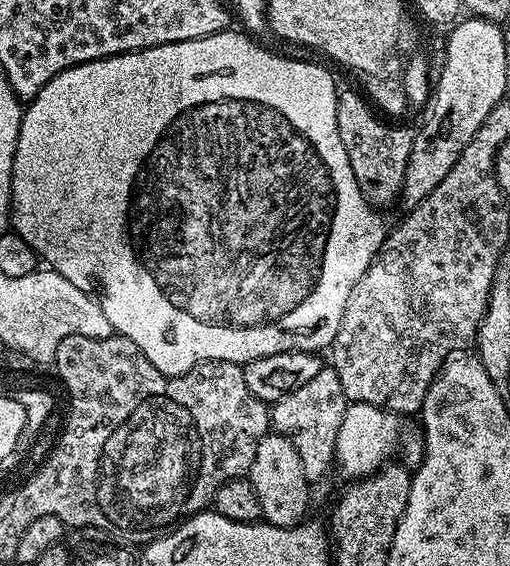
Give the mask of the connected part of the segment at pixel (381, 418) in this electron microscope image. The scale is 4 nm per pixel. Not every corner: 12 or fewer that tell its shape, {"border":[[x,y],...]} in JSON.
{"border":[[349,402],[338,428],[338,470],[373,474],[401,446],[419,466],[424,440],[402,414]]}

